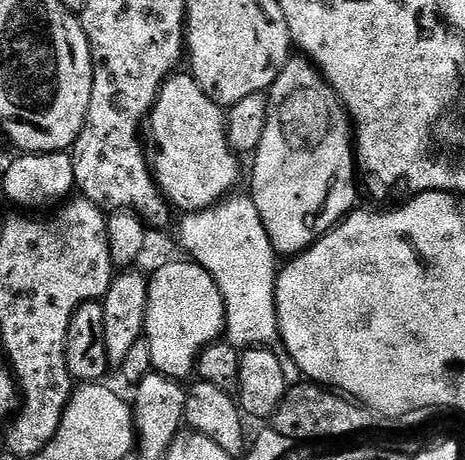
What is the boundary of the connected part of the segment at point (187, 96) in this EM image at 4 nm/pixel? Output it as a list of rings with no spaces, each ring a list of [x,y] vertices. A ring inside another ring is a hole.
[[[173,73],[163,82],[157,101],[151,106],[151,114],[145,120],[145,131],[151,134],[149,170],[155,177],[159,192],[179,213],[209,211],[216,203],[227,198],[239,183],[240,156],[227,143],[227,120],[224,108],[212,101],[195,83],[189,73]]]

